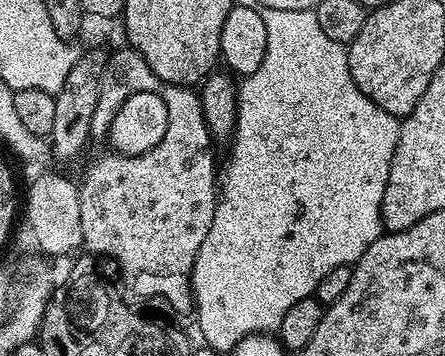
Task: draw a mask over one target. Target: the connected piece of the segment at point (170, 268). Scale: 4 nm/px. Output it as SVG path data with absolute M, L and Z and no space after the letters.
M171 85L163 88L162 94L166 101L166 113L168 114L168 124L166 125L166 137L158 141L146 153L141 155L122 155L119 153L107 153L101 159L96 159L88 167L88 172L84 175L84 183L79 184L80 204L82 205L82 237L84 247L93 256L109 255L114 262L120 266L120 275L124 278L124 283L140 299L165 299L178 314L184 315L193 310L194 300L192 297L192 270L194 261L198 257L198 249L202 249L202 241L206 241L206 233L210 233L210 225L214 221L216 204L218 202L218 175L216 179L216 155L212 152L214 140L202 113L200 96L192 87L174 87Z

